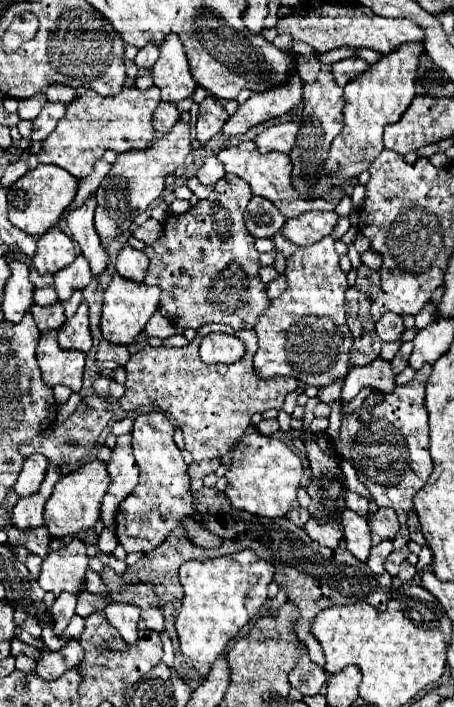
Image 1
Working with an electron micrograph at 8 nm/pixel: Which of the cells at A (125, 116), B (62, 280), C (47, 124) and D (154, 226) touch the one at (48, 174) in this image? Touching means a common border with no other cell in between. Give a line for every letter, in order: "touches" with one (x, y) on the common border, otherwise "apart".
A: touches (62, 168)
B: apart
C: apart
D: apart

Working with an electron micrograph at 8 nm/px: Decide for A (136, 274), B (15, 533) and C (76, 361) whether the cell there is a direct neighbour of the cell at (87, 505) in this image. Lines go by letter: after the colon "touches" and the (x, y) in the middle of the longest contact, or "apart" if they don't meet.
A: apart
B: touches (48, 531)
C: apart

